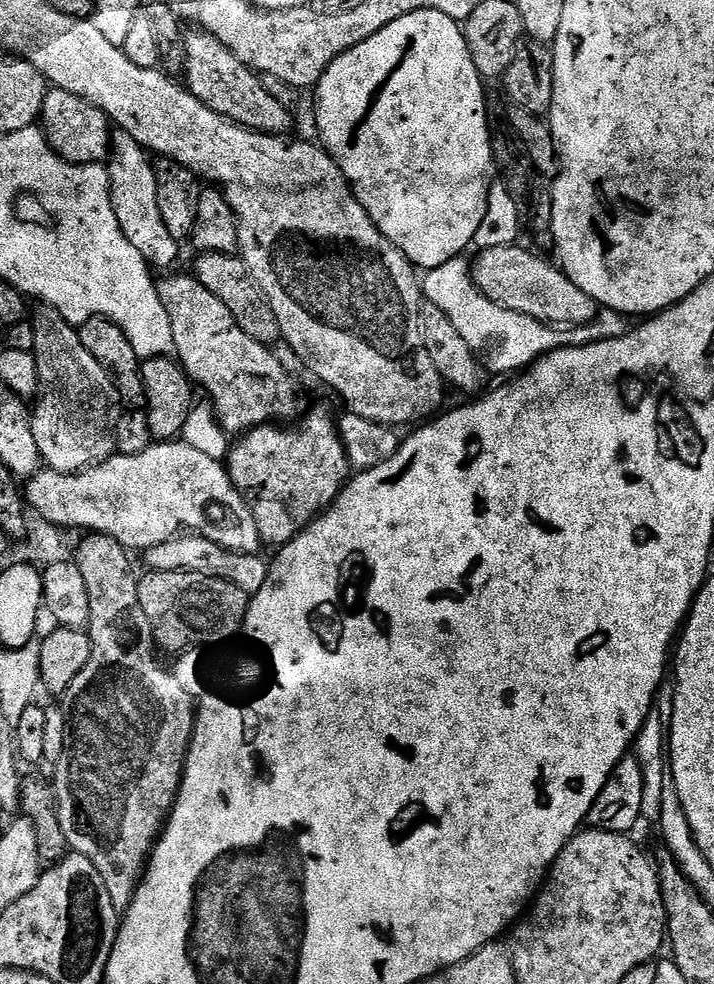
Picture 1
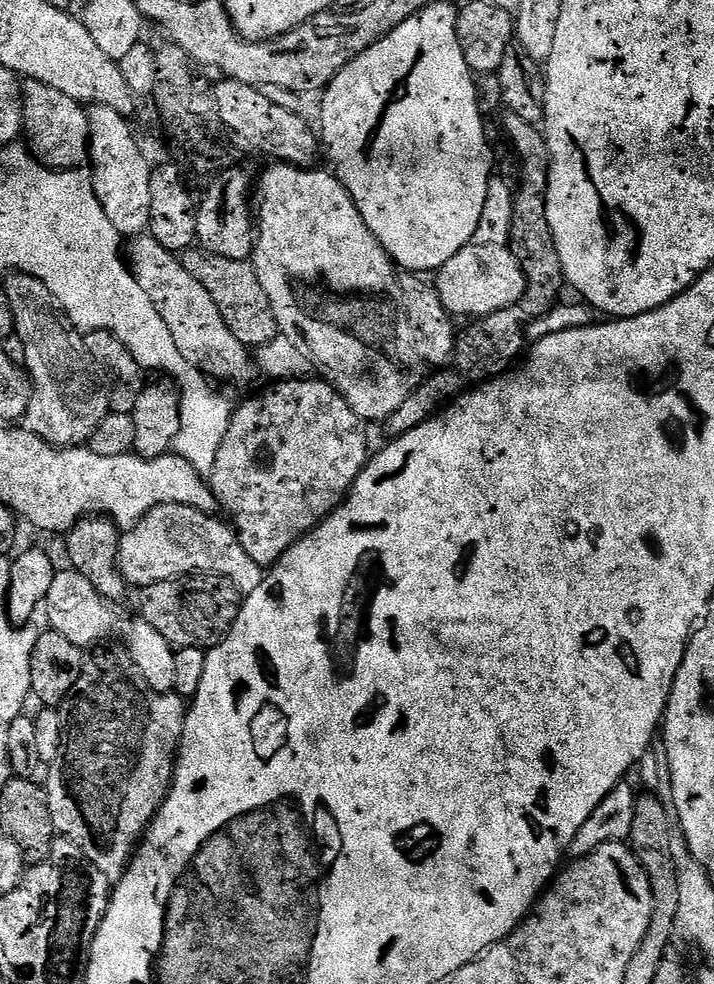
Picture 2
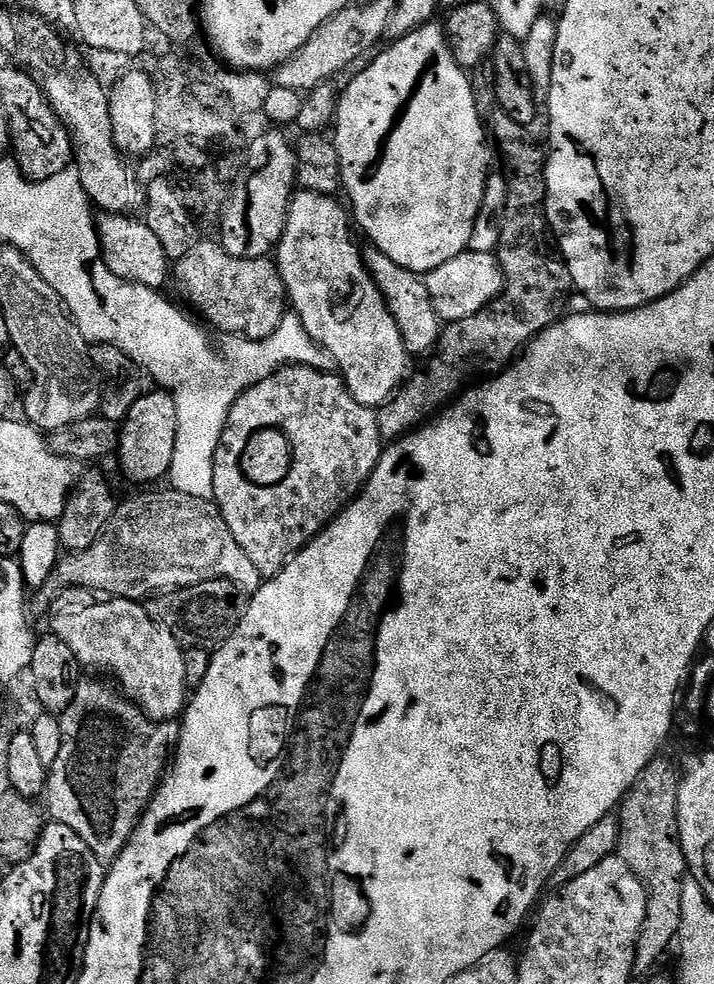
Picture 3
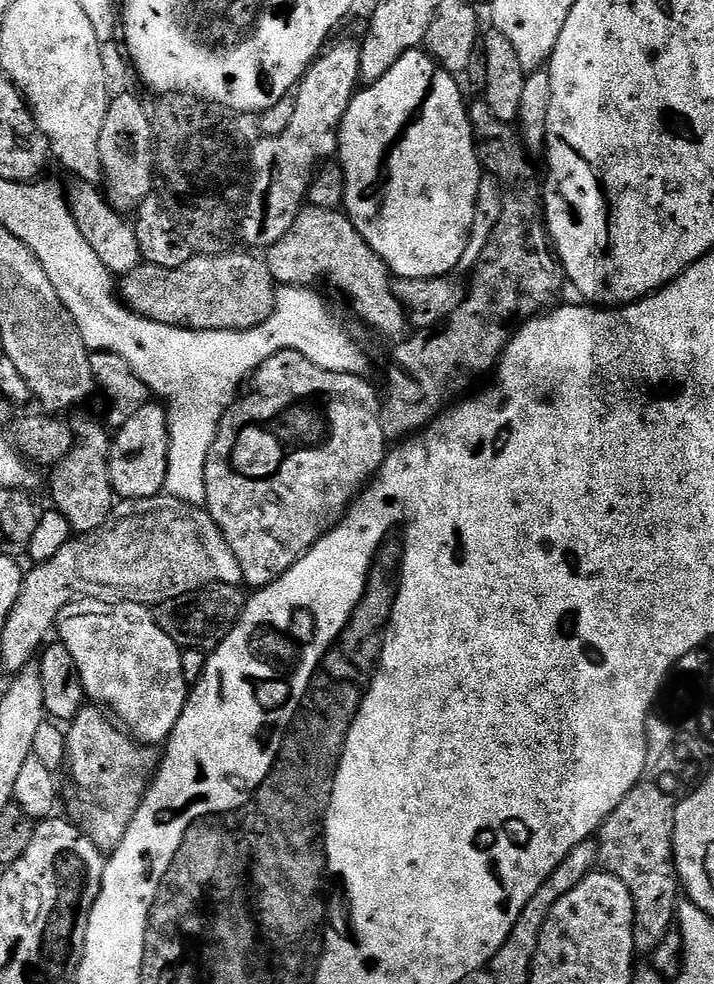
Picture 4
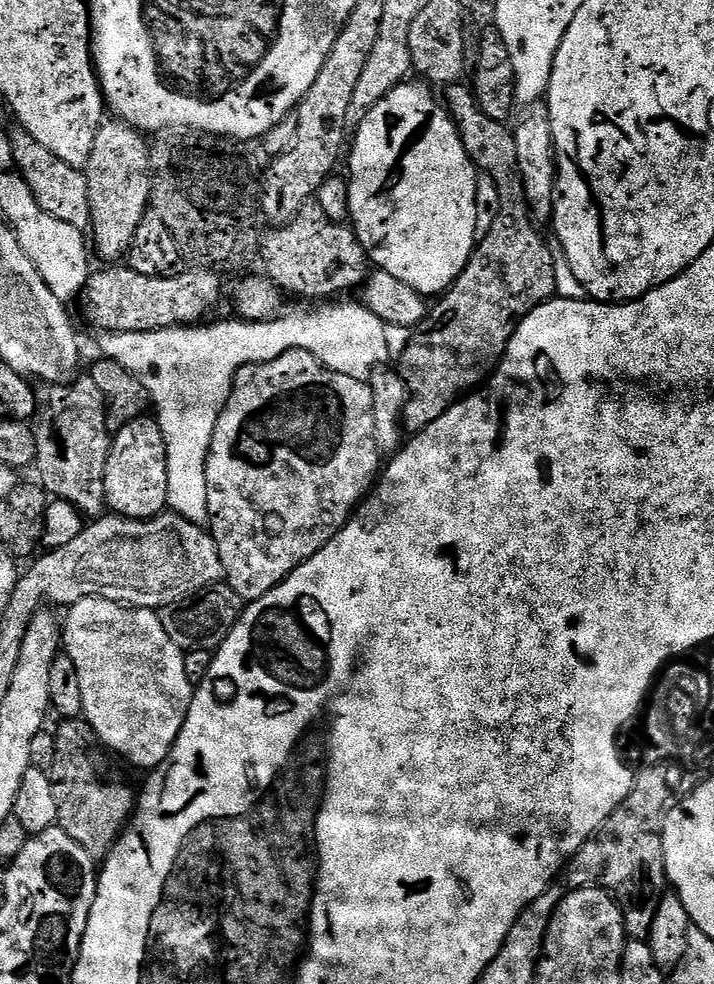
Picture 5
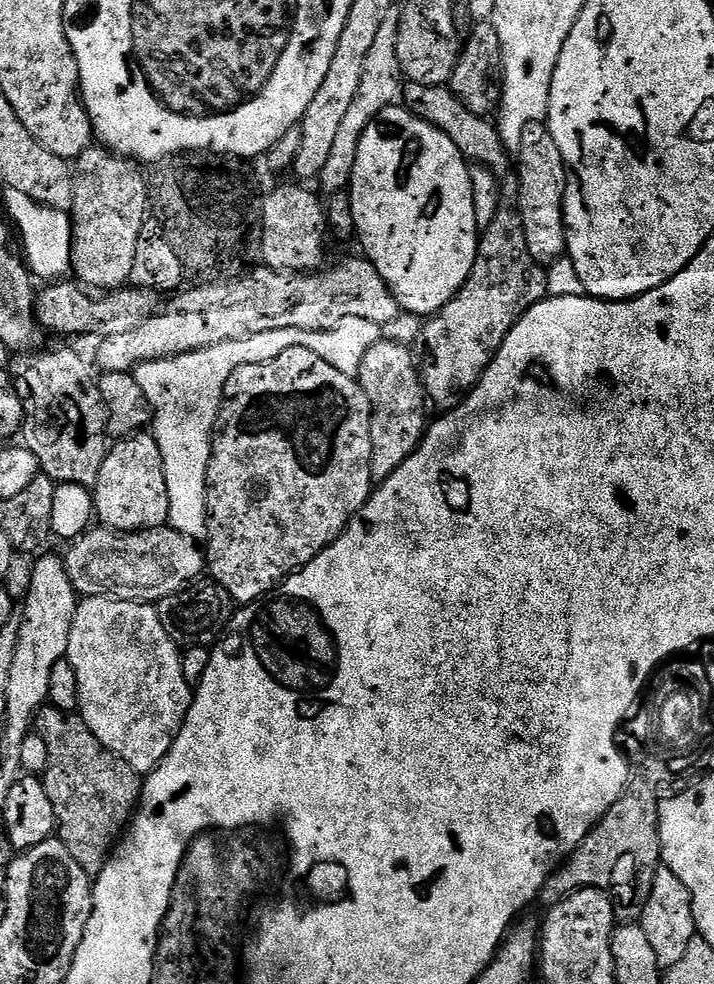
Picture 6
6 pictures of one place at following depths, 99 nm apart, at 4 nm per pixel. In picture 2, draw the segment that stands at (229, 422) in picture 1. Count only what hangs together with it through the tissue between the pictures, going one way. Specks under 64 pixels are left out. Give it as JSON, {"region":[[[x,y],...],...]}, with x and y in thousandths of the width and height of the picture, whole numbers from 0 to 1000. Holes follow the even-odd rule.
{"region":[[[197,238],[181,248],[176,267],[188,287],[199,291],[204,303],[216,307],[216,315],[227,319],[227,327],[232,327],[255,364],[298,387],[333,385],[347,370],[350,374],[350,355],[324,339],[293,295],[261,274],[248,257],[232,254],[210,238]]]}

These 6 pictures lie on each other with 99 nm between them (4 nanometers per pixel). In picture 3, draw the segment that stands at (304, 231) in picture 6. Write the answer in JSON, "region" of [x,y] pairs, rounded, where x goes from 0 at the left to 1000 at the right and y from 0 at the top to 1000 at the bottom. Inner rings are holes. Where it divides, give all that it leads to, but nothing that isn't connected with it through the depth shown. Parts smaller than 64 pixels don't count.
{"region":[[[524,251],[514,253],[513,267],[517,279],[521,280],[534,300],[543,307],[543,314],[549,317],[552,327],[557,327],[557,335],[566,345],[573,363],[598,363],[616,346],[619,326],[602,307],[599,292],[595,291],[592,284],[584,277],[546,266],[546,262],[541,262],[541,258],[535,258]]]}

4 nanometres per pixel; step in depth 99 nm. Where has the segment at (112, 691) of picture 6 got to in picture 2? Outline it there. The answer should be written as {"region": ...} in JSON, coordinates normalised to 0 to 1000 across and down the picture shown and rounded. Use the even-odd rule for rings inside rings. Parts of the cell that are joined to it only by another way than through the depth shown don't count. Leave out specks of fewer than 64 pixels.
{"region":[[[105,579],[80,580],[76,592],[70,595],[70,604],[64,611],[67,618],[66,637],[71,641],[87,644],[104,657],[123,661],[130,657],[144,655],[155,646],[169,646],[172,658],[179,661],[179,668],[190,678],[197,689],[200,689],[217,703],[231,705],[244,700],[244,669],[246,664],[239,654],[216,640],[206,632],[195,628],[178,630],[167,622],[164,615],[154,610],[146,610],[132,596],[126,596],[123,588]],[[146,650],[146,651],[144,651]],[[127,654],[134,654],[129,655]]]}

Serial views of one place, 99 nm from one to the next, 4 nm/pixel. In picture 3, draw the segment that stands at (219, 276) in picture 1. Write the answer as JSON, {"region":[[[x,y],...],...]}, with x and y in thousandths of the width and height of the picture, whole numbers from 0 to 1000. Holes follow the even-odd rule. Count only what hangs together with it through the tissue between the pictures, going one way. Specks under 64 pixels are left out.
{"region":[[[277,244],[265,258],[245,267],[241,287],[251,299],[315,342],[366,346],[384,339],[403,313],[385,265],[377,261],[331,263],[294,244]]]}

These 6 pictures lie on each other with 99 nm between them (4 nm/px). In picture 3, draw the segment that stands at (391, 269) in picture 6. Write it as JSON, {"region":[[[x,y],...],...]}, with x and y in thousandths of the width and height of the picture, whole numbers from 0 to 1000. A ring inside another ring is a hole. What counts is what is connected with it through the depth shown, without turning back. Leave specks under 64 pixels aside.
{"region":[[[611,22],[592,24],[585,32],[576,33],[560,41],[548,42],[539,53],[528,52],[508,66],[511,69],[483,87],[482,93],[479,89],[471,103],[468,119],[468,131],[471,130],[468,145],[476,166],[476,186],[480,198],[487,198],[486,206],[490,208],[490,215],[497,227],[500,224],[506,234],[521,243],[520,251],[541,258],[541,262],[546,262],[546,266],[584,278],[598,278],[602,274],[619,270],[619,266],[630,266],[630,262],[655,255],[658,238],[664,238],[664,226],[669,222],[669,213],[675,209],[675,197],[686,178],[683,150],[678,147],[679,123],[667,111],[667,93],[664,88],[661,89],[660,83],[655,82],[657,74],[641,67],[641,63],[630,51],[623,29],[618,25],[615,28],[613,24]]]}

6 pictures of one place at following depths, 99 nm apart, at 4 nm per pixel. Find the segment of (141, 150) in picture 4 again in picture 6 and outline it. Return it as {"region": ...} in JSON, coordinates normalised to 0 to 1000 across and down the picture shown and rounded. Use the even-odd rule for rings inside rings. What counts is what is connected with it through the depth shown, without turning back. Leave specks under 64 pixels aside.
{"region":[[[144,148],[122,150],[104,165],[106,192],[98,212],[101,276],[125,294],[167,294],[183,286],[188,254],[193,254],[193,242],[210,220],[210,187],[195,174],[200,175],[189,166]]]}

